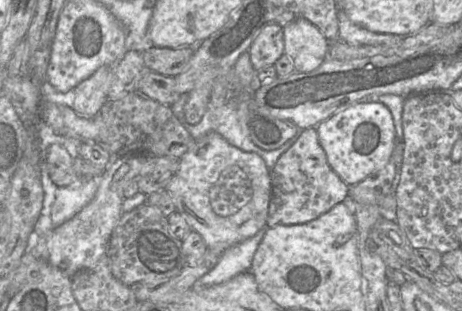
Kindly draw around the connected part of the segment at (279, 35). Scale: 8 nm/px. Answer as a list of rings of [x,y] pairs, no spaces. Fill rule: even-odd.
[[[276,23],[263,26],[249,48],[250,61],[255,71],[274,65],[283,54],[283,28]]]

